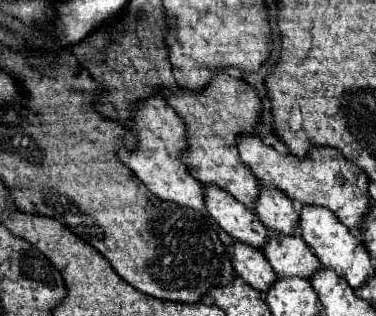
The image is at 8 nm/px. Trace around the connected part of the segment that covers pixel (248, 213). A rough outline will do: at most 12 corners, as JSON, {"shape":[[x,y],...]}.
{"shape":[[204,186],[204,206],[234,240],[262,248],[258,216],[234,196]]}

